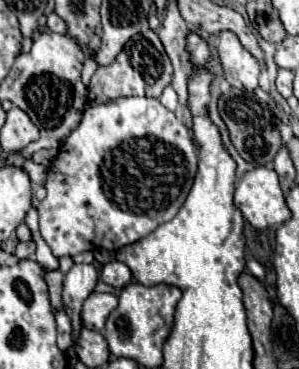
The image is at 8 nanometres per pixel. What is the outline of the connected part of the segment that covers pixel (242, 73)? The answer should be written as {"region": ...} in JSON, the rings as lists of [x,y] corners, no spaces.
{"region":[[[221,31],[217,39],[217,53],[225,79],[237,89],[253,91],[259,79],[257,59],[247,49],[243,49],[239,37],[233,31]]]}

